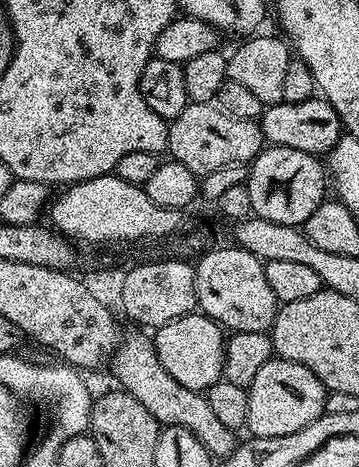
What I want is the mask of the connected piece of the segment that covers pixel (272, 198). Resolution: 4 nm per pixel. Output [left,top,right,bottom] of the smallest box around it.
[247,144,326,228]

